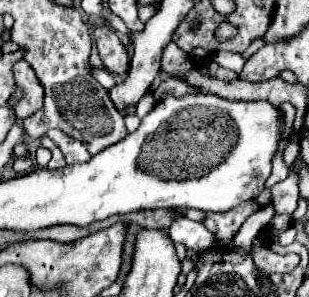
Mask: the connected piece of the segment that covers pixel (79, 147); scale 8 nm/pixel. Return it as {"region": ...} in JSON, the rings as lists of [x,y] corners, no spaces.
{"region":[[[51,129],[51,131],[47,133],[47,137],[49,137],[49,139],[53,139],[53,141],[57,143],[57,147],[63,151],[65,161],[67,161],[69,165],[75,165],[75,163],[85,163],[85,161],[89,161],[89,159],[91,159],[89,151],[85,149],[85,145],[83,145],[81,141],[71,139],[69,135],[65,135],[65,133],[57,131],[57,129]]]}

